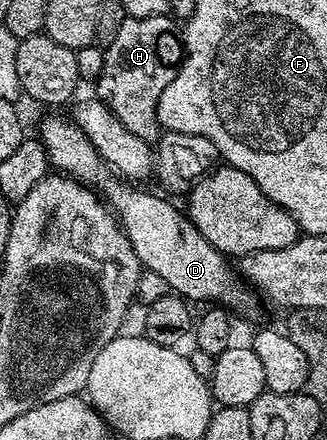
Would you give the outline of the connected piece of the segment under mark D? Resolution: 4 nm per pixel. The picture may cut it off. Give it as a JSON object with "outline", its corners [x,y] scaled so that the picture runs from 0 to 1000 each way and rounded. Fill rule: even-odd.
{"outline":[[[141,261],[110,298],[110,314],[135,330],[153,359],[153,377],[168,391],[211,398],[239,416],[300,436],[339,480],[361,491],[373,525],[404,548],[416,584],[443,614],[489,620],[517,648],[523,664],[569,684],[587,680],[642,680],[657,691],[688,691],[719,709],[752,707],[774,693],[783,670],[749,641],[722,632],[722,616],[703,609],[706,591],[651,561],[599,520],[578,486],[541,480],[508,452],[468,443],[459,434],[431,434],[431,423],[388,411],[358,395],[257,311],[257,302],[223,268],[190,261]]]}

